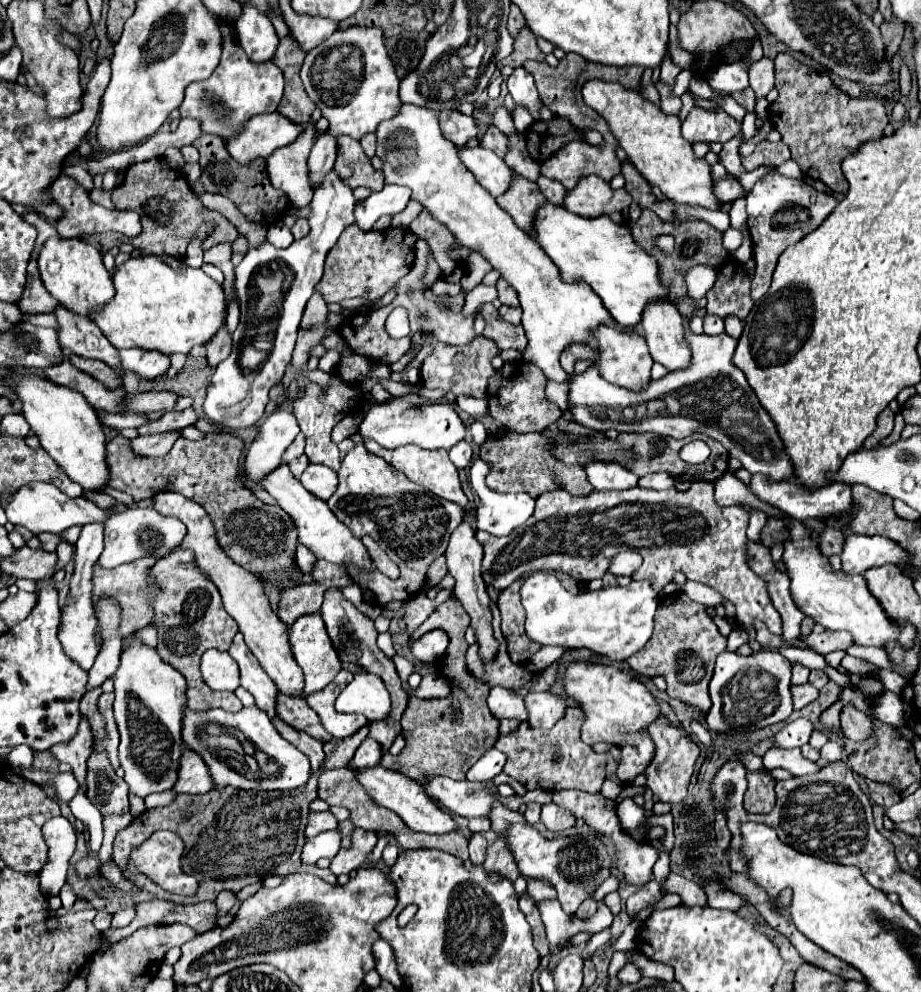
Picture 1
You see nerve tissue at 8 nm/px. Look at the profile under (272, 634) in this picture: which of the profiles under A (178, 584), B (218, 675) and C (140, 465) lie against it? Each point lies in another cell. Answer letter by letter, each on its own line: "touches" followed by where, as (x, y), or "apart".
A: touches (214, 584)
B: apart
C: touches (212, 524)

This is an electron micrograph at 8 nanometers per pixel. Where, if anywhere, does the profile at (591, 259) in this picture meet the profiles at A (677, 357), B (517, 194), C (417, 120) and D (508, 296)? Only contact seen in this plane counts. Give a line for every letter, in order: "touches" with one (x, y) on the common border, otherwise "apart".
A: touches (647, 306)
B: touches (535, 218)
C: touches (576, 282)
D: apart

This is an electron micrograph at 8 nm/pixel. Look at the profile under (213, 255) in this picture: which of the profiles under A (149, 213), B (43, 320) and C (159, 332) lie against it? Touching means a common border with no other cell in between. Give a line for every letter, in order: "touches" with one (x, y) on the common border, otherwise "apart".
A: touches (216, 245)
B: apart
C: touches (224, 294)

